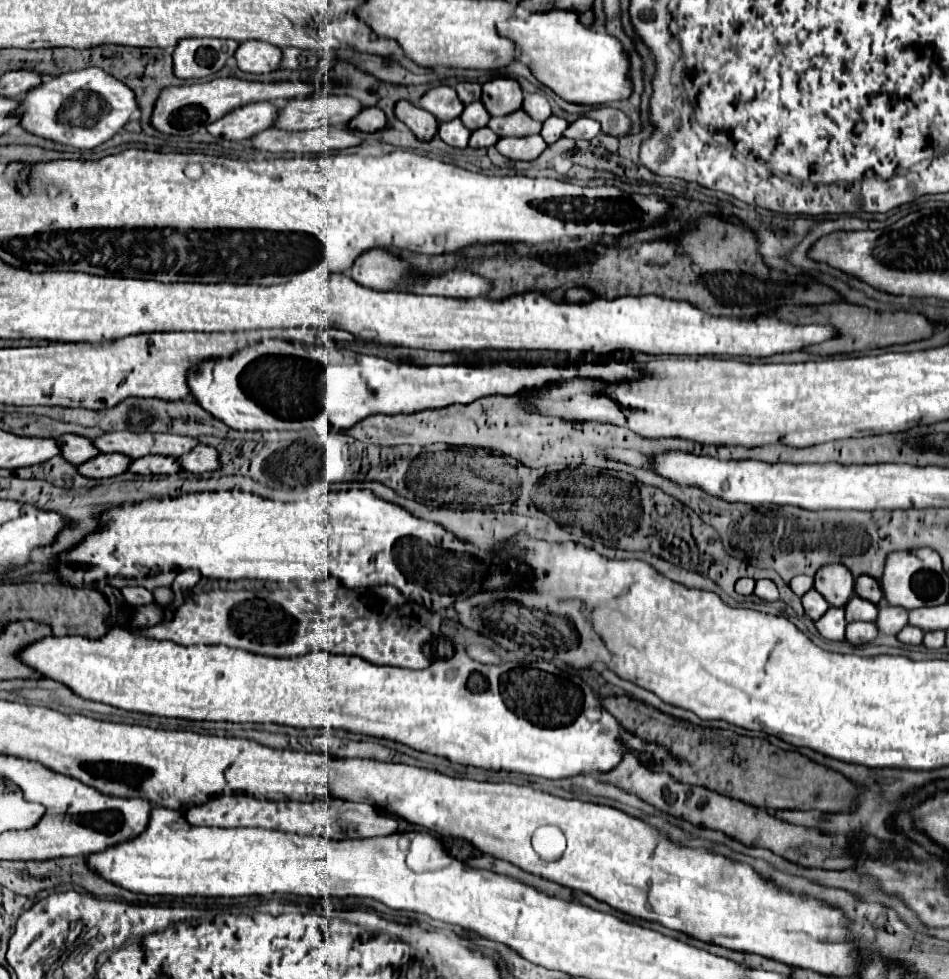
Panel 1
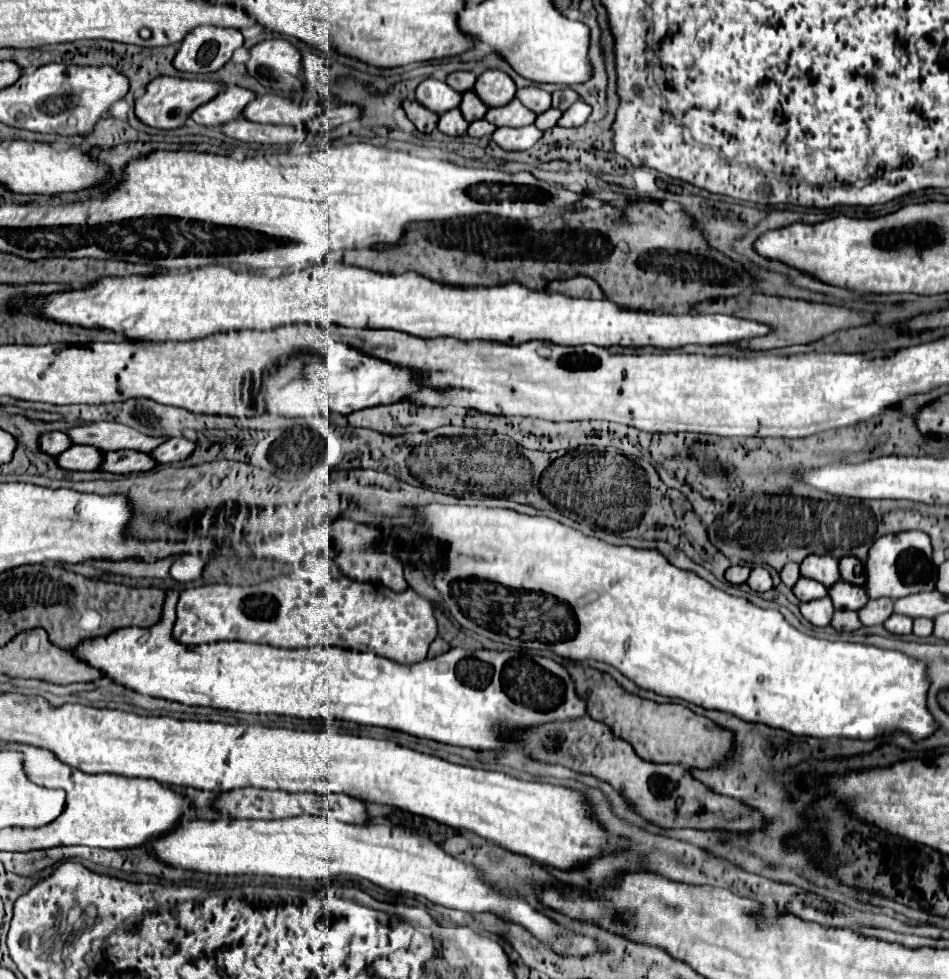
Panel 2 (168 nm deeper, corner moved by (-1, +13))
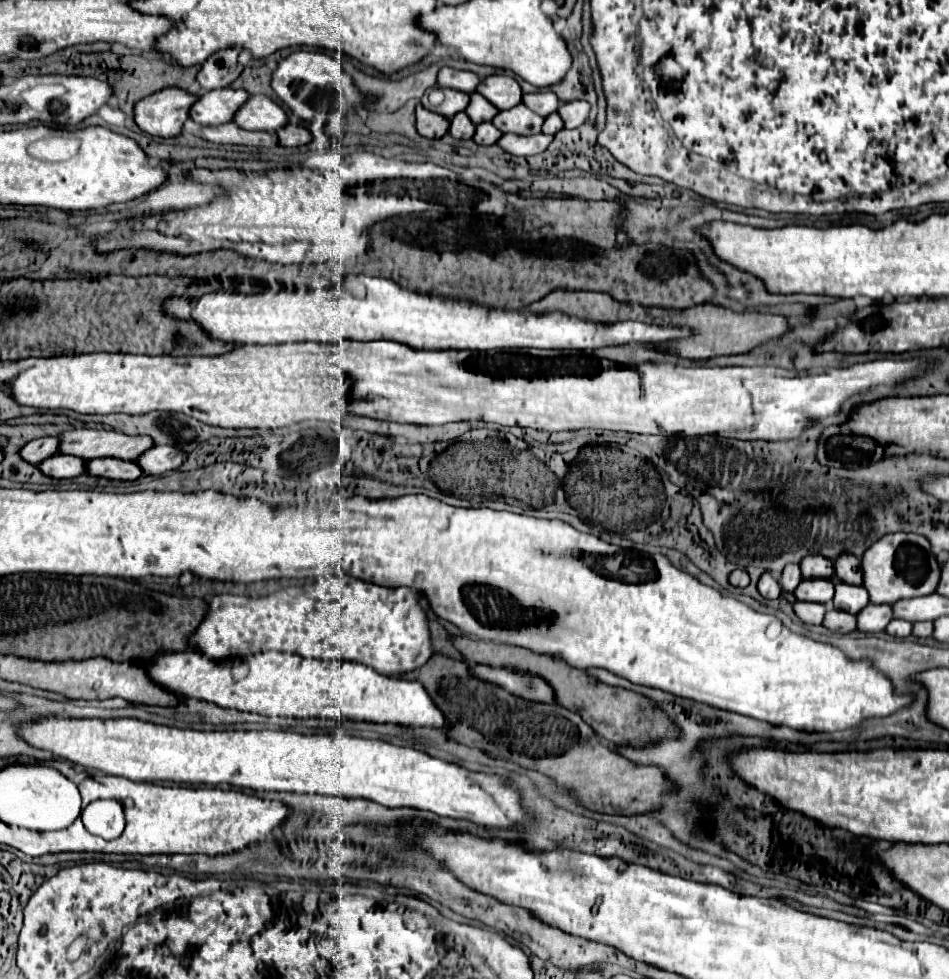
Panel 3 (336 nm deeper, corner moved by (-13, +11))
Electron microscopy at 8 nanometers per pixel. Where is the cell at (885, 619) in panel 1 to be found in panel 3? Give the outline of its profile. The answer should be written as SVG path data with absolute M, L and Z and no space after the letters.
M867 604L857 614L857 630L865 634L875 634L885 630L885 626L893 620L893 610L889 604Z

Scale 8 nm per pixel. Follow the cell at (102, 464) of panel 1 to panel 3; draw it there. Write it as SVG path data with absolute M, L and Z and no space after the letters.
M53 454L51 458L37 464L37 468L49 478L75 478L75 476L83 474L85 460L73 458L73 456L63 456L63 454Z

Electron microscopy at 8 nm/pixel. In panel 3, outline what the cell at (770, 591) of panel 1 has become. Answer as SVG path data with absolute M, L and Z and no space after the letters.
M765 572L765 574L759 578L757 590L759 590L759 594L761 594L763 598L769 598L769 600L775 600L775 598L781 596L781 588L779 588L777 580L775 580L769 572Z

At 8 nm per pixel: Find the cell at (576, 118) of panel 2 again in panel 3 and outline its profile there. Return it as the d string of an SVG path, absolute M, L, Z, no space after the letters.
M583 100L571 102L571 104L563 104L557 108L557 114L563 118L565 128L577 128L583 122L587 122L587 114L589 114L589 104Z

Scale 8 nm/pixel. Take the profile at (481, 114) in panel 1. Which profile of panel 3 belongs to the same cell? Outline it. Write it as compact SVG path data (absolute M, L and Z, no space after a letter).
M473 92L471 102L465 112L469 114L473 124L481 124L481 122L491 122L499 110L489 100L485 100L479 92Z

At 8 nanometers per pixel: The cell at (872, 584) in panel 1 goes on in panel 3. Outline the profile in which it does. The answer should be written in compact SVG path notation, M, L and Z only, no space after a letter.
M841 554L835 558L835 576L845 582L845 584L863 584L863 574L861 574L861 562L853 554Z

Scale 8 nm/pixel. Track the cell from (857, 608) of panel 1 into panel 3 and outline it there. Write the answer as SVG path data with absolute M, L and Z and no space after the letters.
M835 582L835 596L833 596L833 608L835 610L857 614L867 604L869 604L869 594L863 586L851 586L845 582Z

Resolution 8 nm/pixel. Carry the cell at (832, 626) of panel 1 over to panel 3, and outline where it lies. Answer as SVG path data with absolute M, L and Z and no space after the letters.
M795 602L793 612L805 624L821 624L823 614L827 612L827 606L825 604L815 604L815 602Z

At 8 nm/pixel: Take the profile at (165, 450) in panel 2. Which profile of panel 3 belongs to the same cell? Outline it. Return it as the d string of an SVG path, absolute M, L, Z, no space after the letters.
M153 446L151 450L145 450L135 464L143 470L145 476L159 476L171 470L177 470L183 460L185 460L185 452L177 450L175 446Z

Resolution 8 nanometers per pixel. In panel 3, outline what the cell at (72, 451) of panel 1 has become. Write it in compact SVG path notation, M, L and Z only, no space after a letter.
M47 436L47 438L35 438L35 440L27 442L27 444L19 450L19 454L21 454L21 458L23 458L25 462L29 462L29 464L39 464L39 462L43 462L45 458L57 454L57 448L59 448L59 440Z

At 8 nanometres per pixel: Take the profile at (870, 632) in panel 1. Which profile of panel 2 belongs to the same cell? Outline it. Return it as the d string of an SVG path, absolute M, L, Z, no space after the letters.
M837 610L833 620L831 620L831 626L839 632L853 632L853 630L859 630L863 624L859 620L859 614L857 612L851 612L851 610Z

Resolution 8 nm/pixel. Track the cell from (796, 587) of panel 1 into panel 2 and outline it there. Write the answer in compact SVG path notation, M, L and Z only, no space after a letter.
M789 562L781 572L781 580L789 586L789 588L793 588L795 584L797 584L797 580L801 578L801 572L799 572L799 564L795 564L795 562Z

